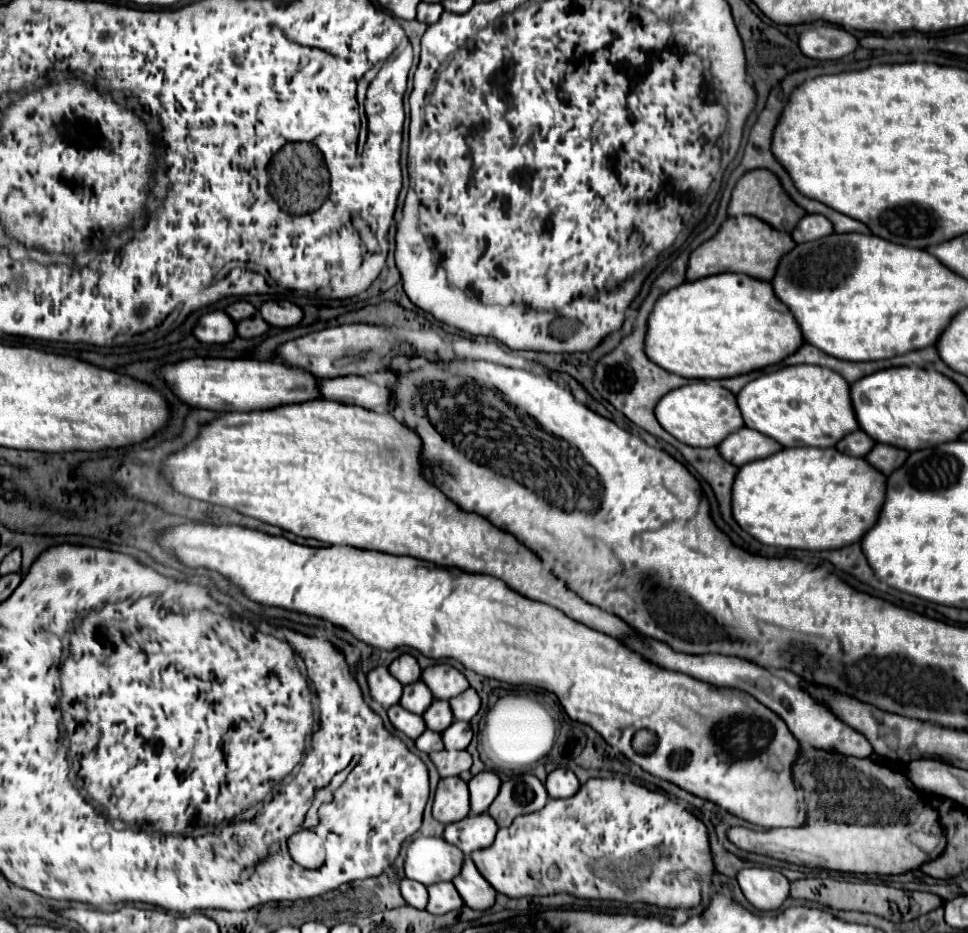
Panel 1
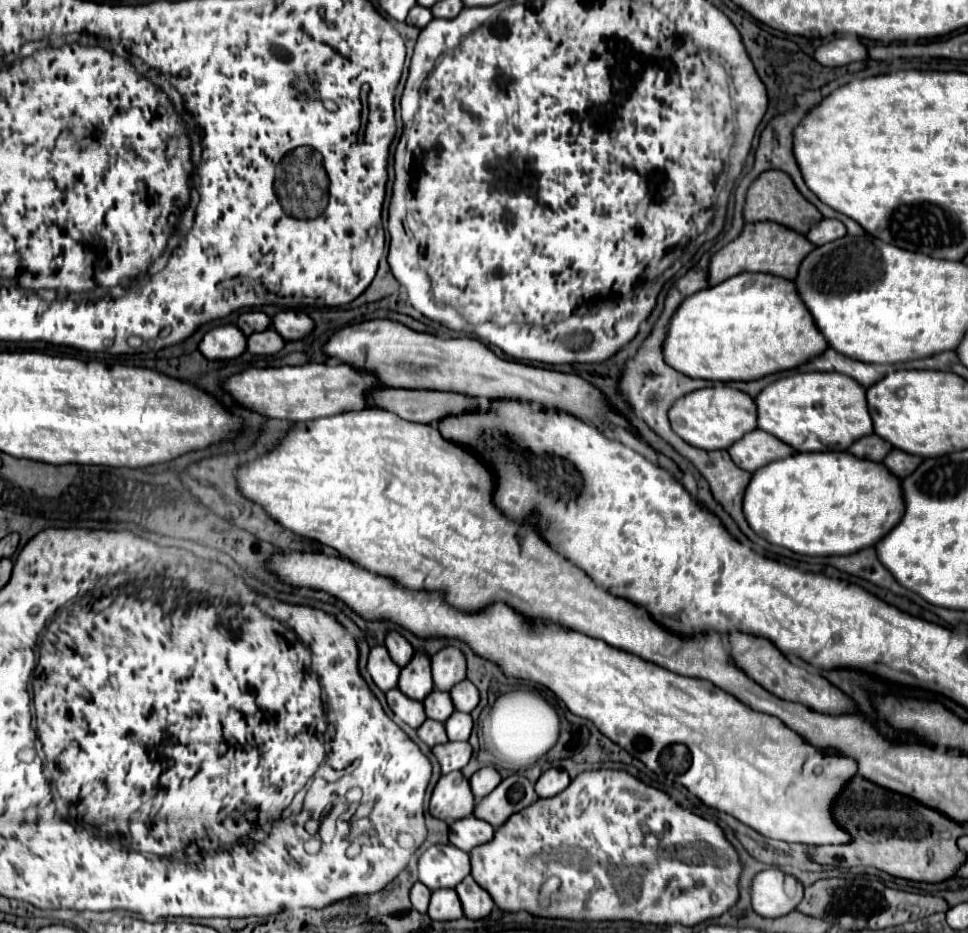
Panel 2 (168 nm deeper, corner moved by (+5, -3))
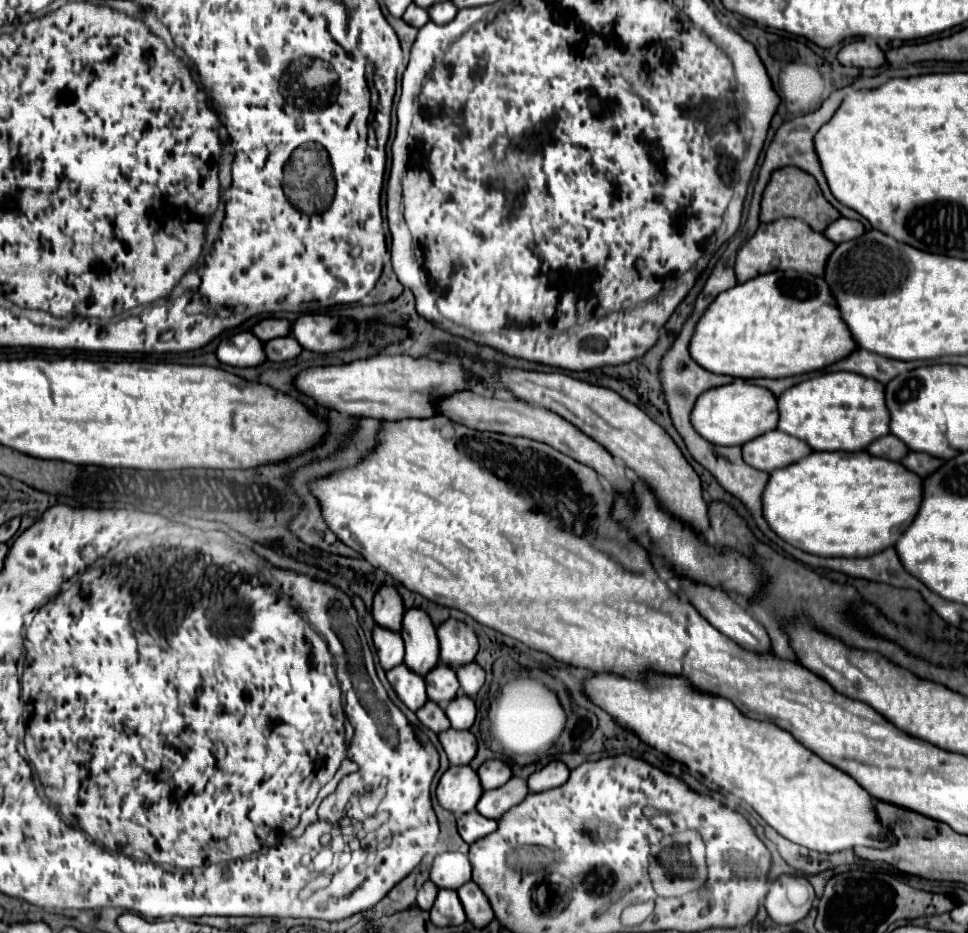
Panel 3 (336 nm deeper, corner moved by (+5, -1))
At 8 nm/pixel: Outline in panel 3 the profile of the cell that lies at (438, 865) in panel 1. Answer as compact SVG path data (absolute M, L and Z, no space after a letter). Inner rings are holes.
M445 852L439 854L431 868L431 880L439 888L457 890L465 882L471 880L471 864L465 854L459 852Z

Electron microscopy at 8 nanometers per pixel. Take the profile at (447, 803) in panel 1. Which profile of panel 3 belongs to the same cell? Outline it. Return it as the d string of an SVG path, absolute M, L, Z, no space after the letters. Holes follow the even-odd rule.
M467 764L449 766L449 770L441 776L437 784L439 804L455 812L455 816L475 810L481 794L483 794L483 788L481 788L479 776Z

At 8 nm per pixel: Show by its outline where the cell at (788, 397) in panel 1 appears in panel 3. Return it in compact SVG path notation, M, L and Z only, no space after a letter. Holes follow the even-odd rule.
M829 372L805 380L779 396L779 430L807 442L813 450L865 450L875 438L889 434L885 386L853 372Z

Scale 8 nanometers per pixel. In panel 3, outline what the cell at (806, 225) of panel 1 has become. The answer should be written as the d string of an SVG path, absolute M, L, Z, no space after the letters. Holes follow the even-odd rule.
M849 218L835 220L827 228L827 232L825 232L825 236L831 242L835 242L835 244L841 244L841 242L847 242L847 240L853 240L853 238L859 238L861 234L865 234L865 226L861 222L857 222L857 220L849 220Z

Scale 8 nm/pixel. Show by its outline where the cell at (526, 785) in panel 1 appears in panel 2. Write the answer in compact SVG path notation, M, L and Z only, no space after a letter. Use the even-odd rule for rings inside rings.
M519 774L505 778L487 798L475 804L473 814L499 828L511 814L531 806L537 800L533 784Z

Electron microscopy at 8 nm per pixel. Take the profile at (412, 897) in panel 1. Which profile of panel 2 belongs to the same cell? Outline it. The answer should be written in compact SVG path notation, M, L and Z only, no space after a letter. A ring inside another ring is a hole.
M415 882L413 888L411 888L411 904L417 912L427 912L427 906L429 906L429 898L431 898L431 892L427 886L423 886L421 882Z

